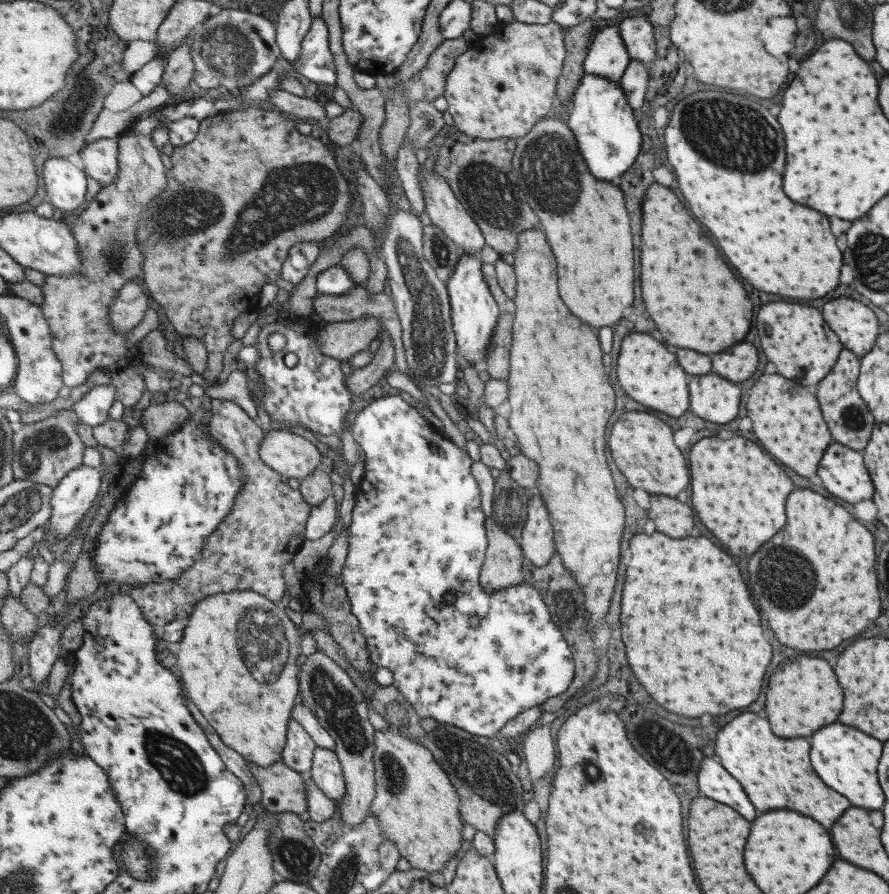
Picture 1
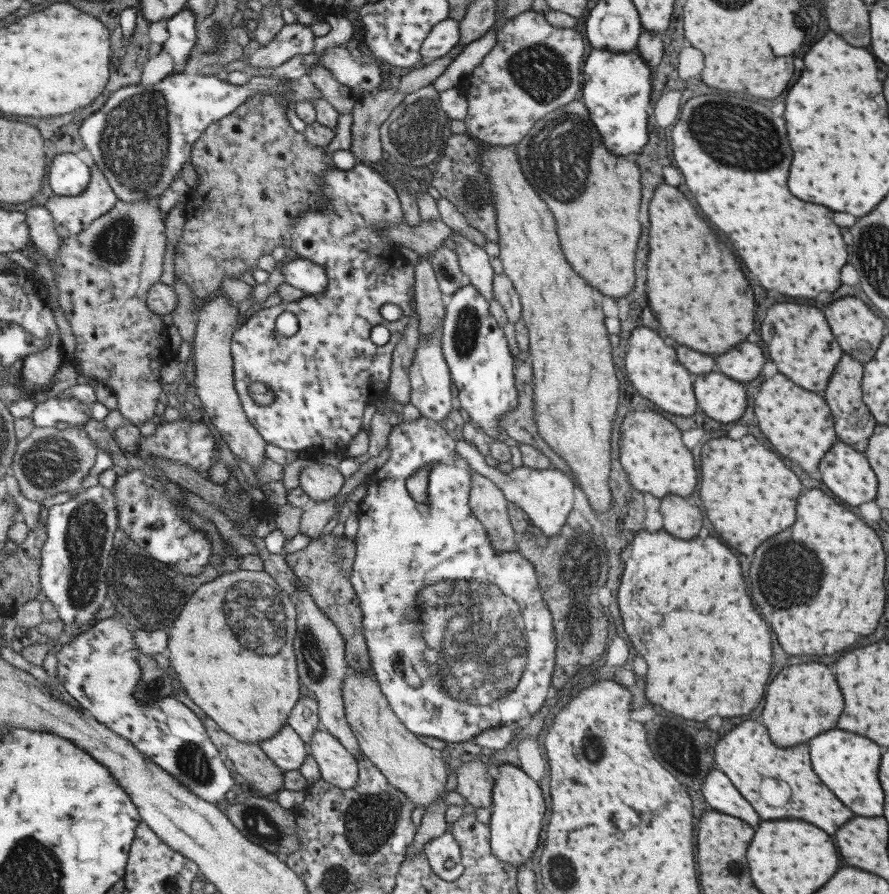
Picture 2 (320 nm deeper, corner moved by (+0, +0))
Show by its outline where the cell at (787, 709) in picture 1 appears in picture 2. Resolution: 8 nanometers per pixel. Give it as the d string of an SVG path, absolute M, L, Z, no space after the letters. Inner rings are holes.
M795 664L783 668L771 684L767 684L761 722L767 728L769 738L779 748L807 742L809 738L835 728L841 714L843 700L833 674L823 664Z

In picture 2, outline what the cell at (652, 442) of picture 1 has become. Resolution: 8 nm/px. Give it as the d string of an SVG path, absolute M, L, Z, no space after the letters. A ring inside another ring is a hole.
M649 410L625 414L619 432L619 462L629 484L639 492L653 494L655 498L663 498L665 494L689 496L697 484L695 462L691 452L681 444L679 430L661 414Z

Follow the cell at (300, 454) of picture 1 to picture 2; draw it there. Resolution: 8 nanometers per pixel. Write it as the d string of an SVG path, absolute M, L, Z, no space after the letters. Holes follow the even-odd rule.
M310 456L310 463L299 476L301 489L312 501L335 499L345 486L346 476L333 466L317 462L314 456Z

